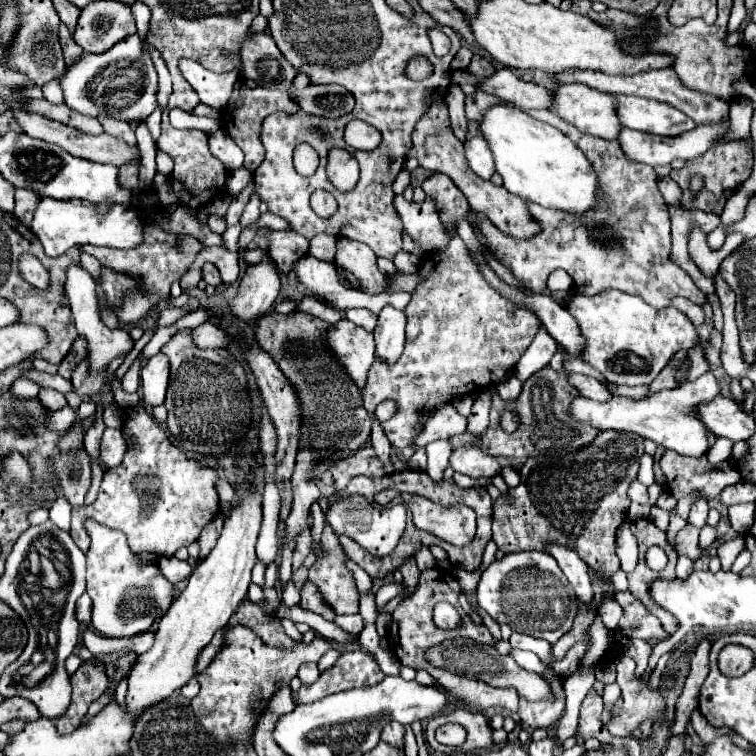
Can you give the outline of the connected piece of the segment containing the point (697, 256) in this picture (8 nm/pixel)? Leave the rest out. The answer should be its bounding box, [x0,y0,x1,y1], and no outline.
[688,225,745,280]

